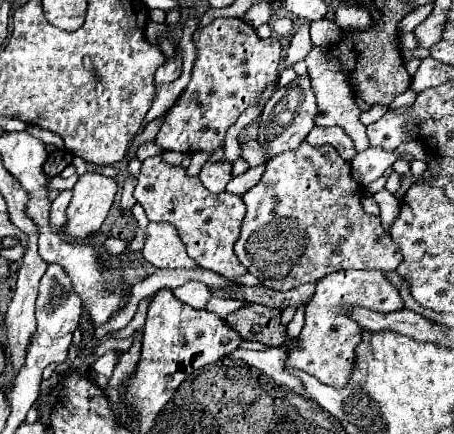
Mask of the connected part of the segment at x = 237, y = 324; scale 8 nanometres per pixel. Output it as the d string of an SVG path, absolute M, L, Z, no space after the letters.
M245 305L223 317L223 321L245 341L259 341L269 347L279 347L287 343L287 347L293 349L297 339L287 337L285 327L279 323L279 319L279 309L269 309L263 305Z

